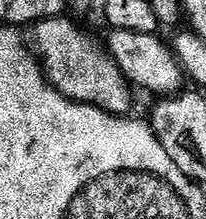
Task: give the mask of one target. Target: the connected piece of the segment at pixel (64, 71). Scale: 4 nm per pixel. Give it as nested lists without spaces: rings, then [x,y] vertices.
[[[68,17],[43,19],[31,28],[32,43],[36,46],[39,66],[53,89],[76,103],[85,103],[109,111],[112,115],[127,116],[132,107],[133,88],[118,69],[111,55],[98,52],[92,43],[68,20]]]

